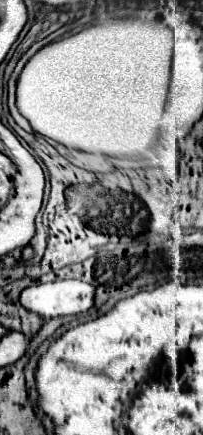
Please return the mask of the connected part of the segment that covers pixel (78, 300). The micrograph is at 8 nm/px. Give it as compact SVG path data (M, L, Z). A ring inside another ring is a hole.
M57 280L25 288L19 300L27 310L43 318L75 316L93 308L95 286L83 280Z

